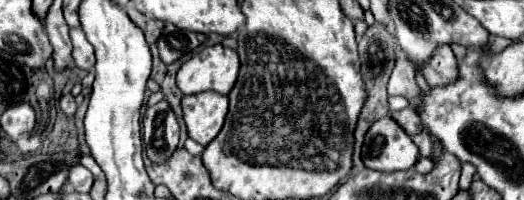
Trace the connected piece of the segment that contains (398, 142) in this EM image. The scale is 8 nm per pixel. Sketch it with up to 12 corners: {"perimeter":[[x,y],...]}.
{"perimeter":[[388,116],[364,136],[370,170],[410,170],[412,138]]}

